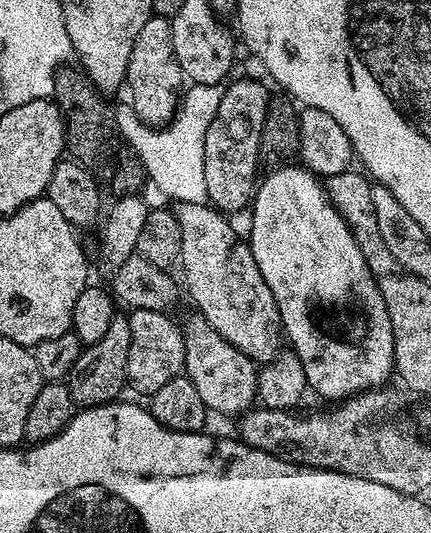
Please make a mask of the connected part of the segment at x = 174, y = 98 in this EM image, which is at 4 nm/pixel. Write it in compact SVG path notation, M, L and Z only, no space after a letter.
M160 16L149 18L147 24L143 24L139 36L135 36L135 48L131 48L131 60L125 73L128 101L132 103L138 117L151 127L163 127L173 121L183 94L183 75L179 60L175 60L169 24L170 19Z

